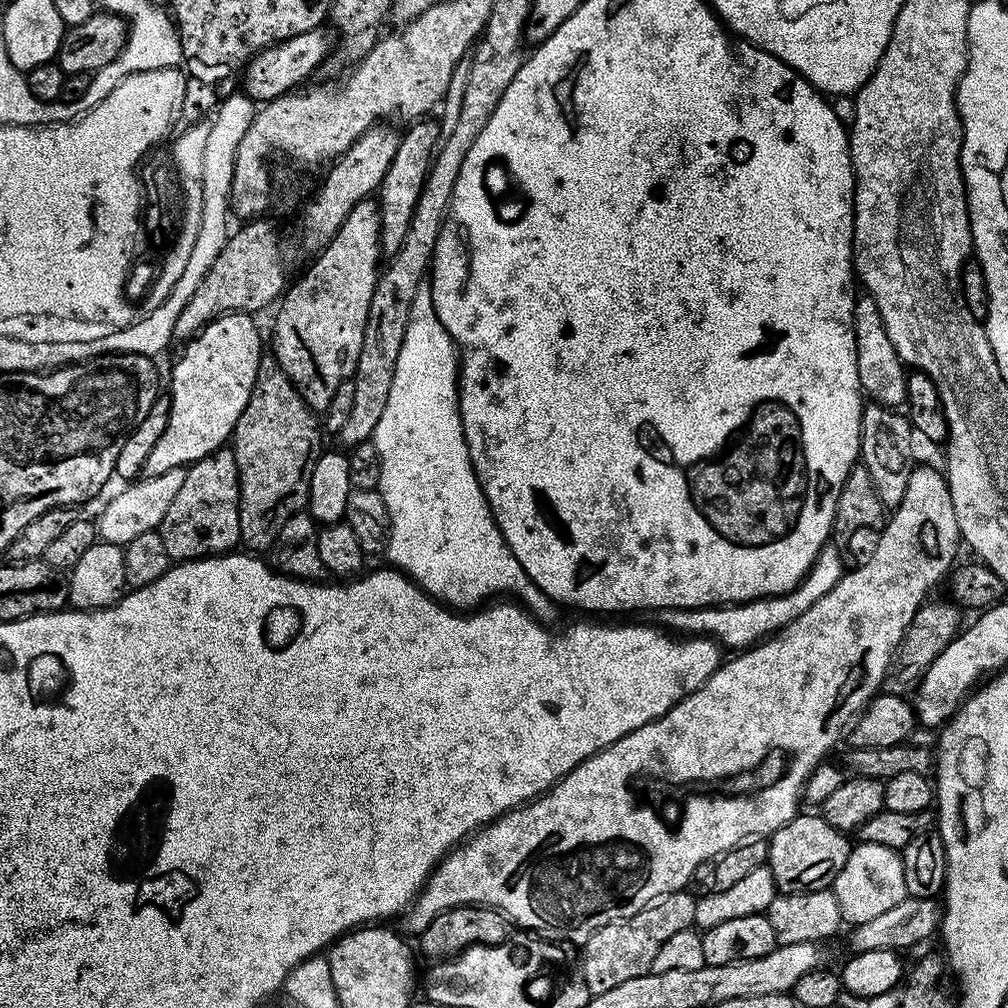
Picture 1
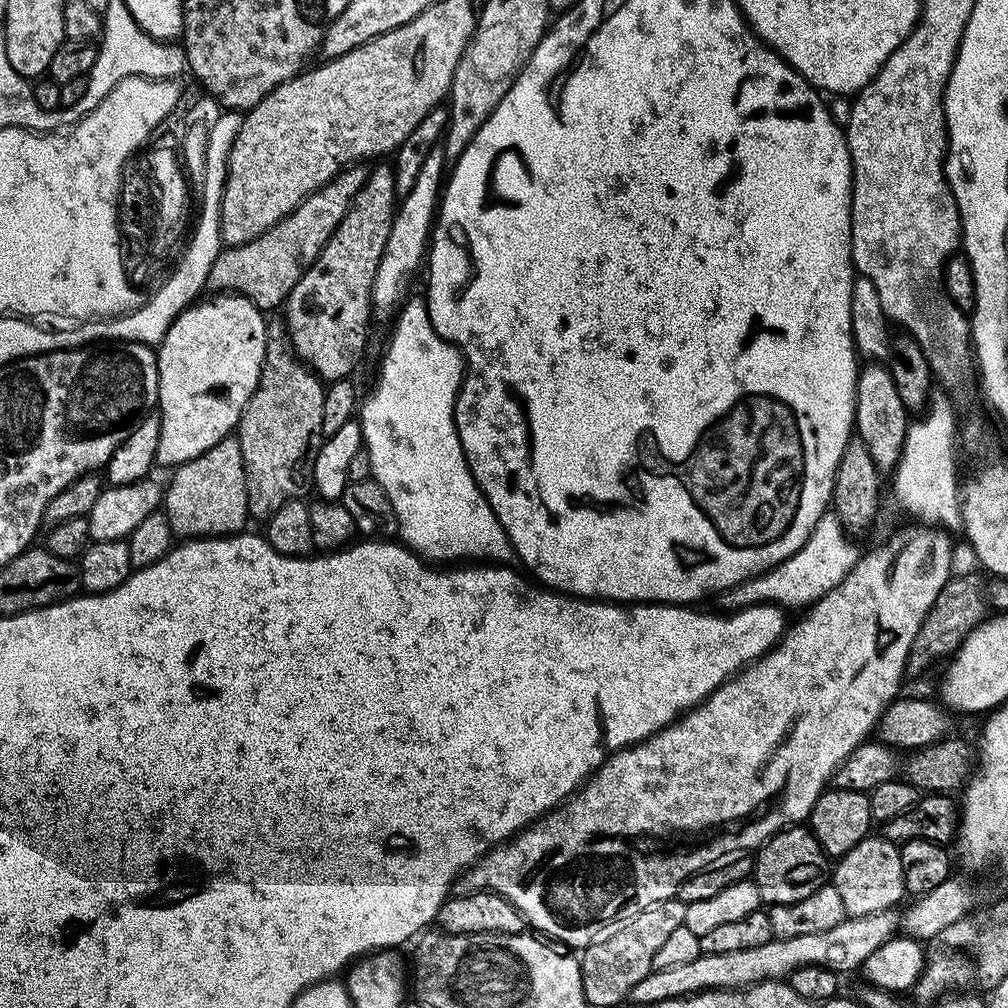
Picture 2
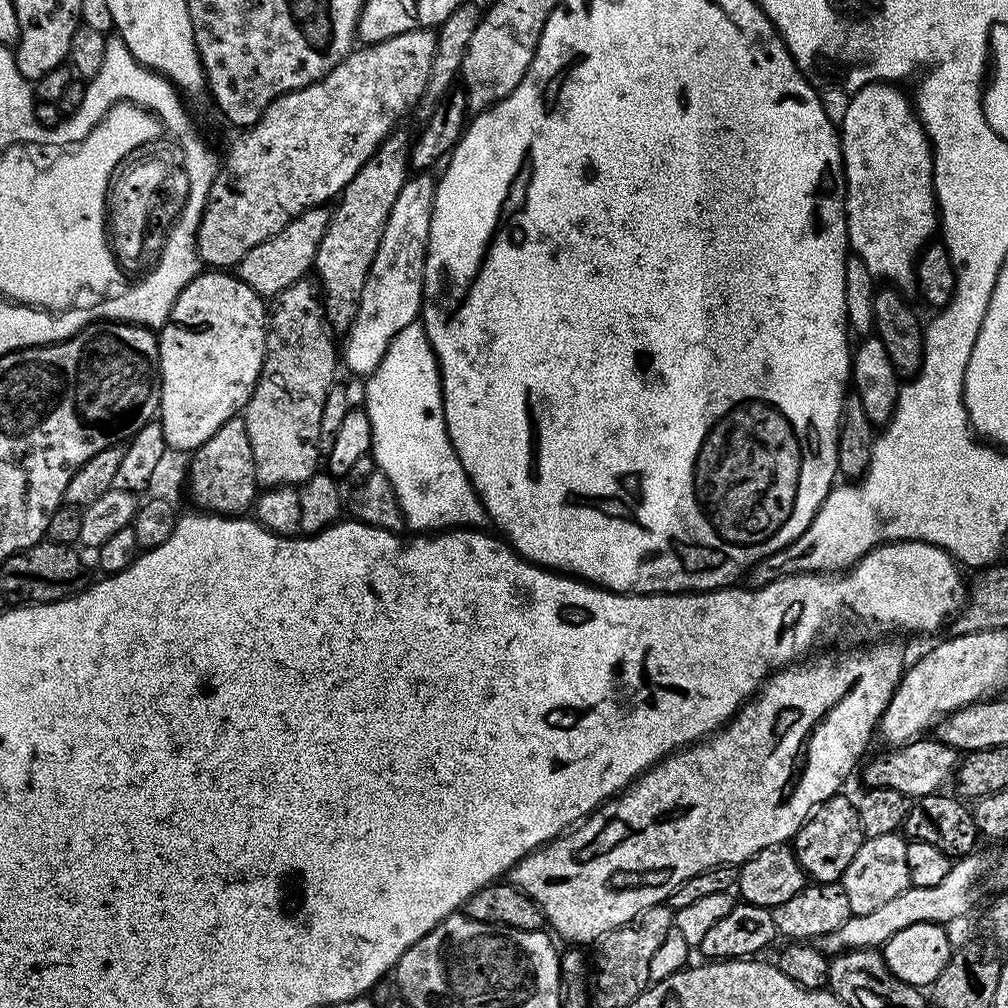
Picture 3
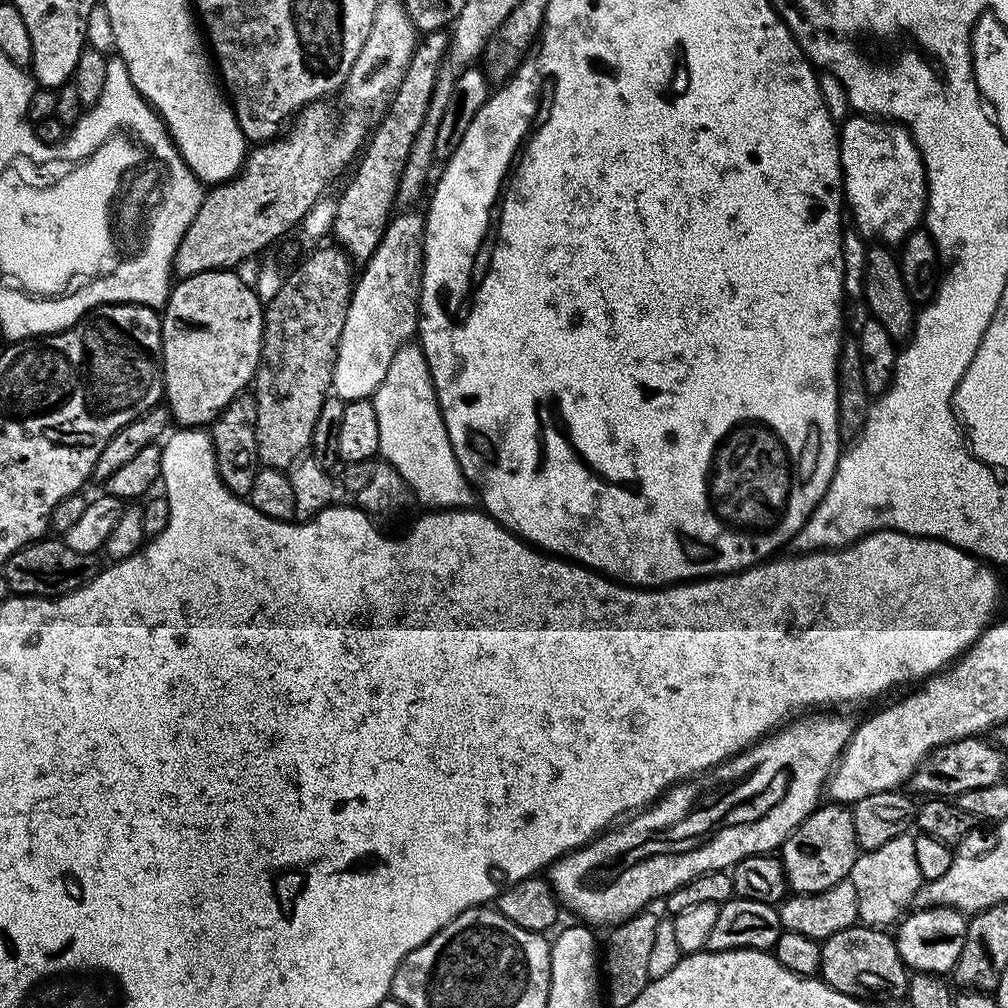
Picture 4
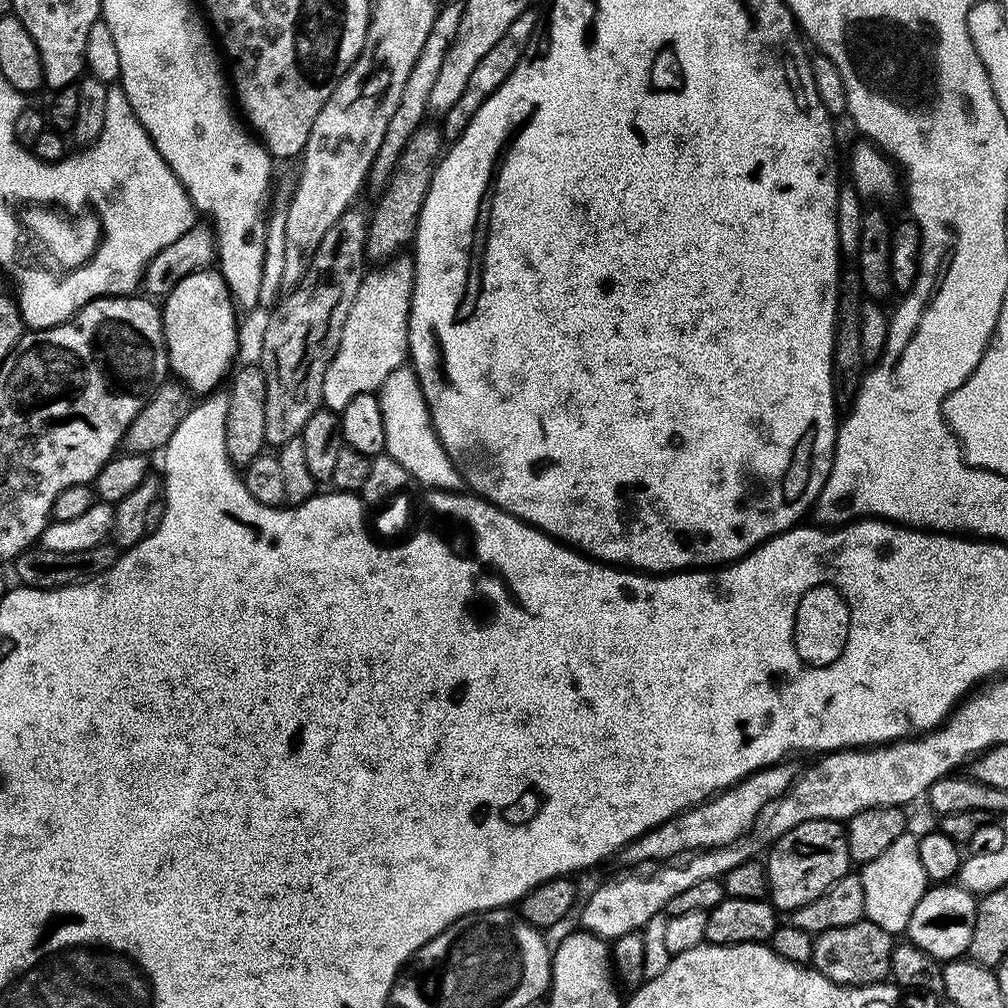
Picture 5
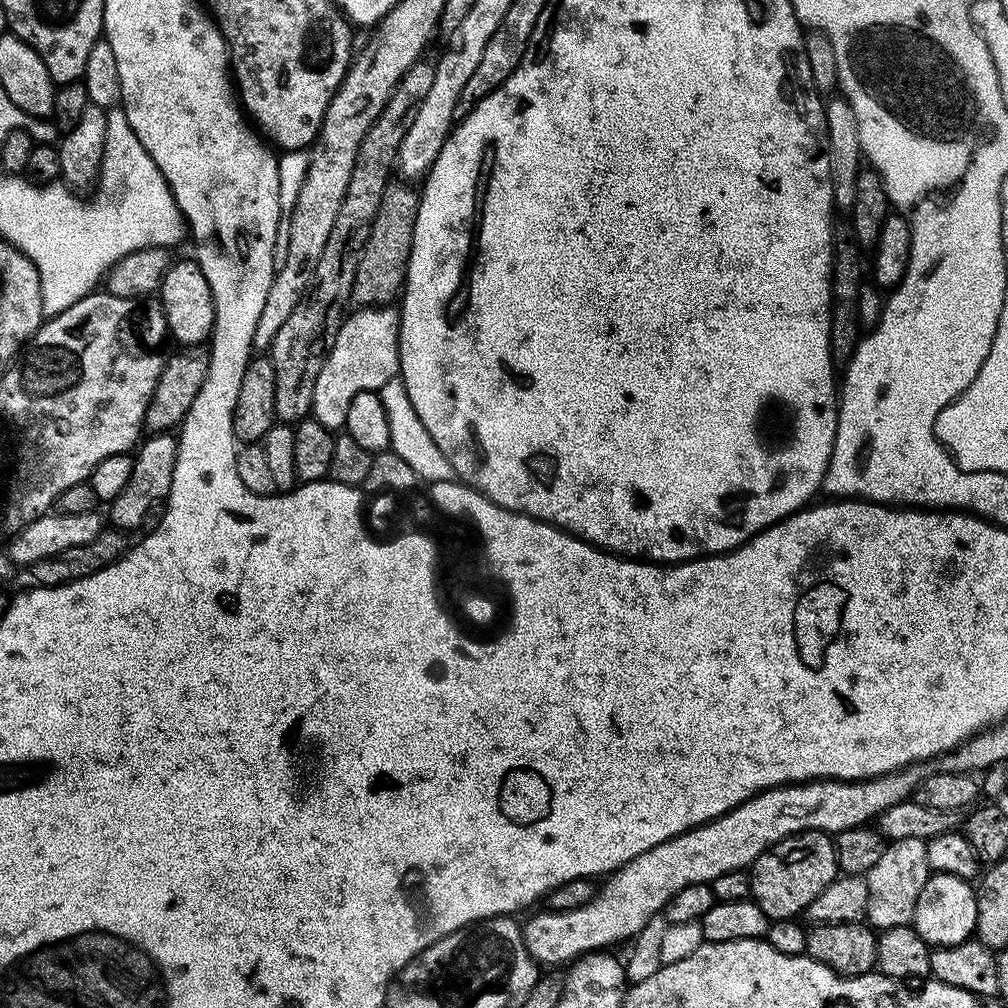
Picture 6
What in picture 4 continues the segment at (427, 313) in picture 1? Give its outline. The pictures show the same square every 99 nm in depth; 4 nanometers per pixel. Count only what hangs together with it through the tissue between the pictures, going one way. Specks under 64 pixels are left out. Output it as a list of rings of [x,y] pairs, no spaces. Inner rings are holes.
[[[409,342],[400,347],[390,362],[390,370],[386,370],[382,386],[378,386],[370,399],[374,414],[378,414],[379,455],[406,478],[409,493],[432,510],[473,507],[472,483],[462,474],[458,458],[454,458],[428,363],[419,343]]]

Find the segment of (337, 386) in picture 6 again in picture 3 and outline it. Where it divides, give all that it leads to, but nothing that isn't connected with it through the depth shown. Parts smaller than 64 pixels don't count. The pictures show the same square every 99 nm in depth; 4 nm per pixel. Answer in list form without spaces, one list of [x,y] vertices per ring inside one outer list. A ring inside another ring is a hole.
[[[413,175],[402,190],[398,190],[390,218],[386,218],[386,230],[382,230],[382,242],[378,242],[378,254],[374,254],[370,274],[362,286],[356,317],[346,330],[348,341],[342,344],[342,364],[361,378],[376,371],[394,334],[417,323],[424,306],[424,267],[436,197],[436,180],[428,176],[431,175]]]

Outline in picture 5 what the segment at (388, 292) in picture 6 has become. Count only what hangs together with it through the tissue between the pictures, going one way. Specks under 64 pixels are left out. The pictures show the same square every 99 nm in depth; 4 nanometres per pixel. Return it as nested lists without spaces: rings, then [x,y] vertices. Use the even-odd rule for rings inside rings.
[[[431,122],[421,124],[418,130],[406,142],[402,154],[398,158],[395,170],[390,174],[388,184],[379,189],[376,209],[368,216],[368,237],[364,247],[365,257],[372,262],[383,262],[403,253],[404,248],[416,238],[416,227],[422,214],[422,206],[426,202],[426,194],[430,190],[430,182],[436,173],[436,165],[442,155],[442,132]]]

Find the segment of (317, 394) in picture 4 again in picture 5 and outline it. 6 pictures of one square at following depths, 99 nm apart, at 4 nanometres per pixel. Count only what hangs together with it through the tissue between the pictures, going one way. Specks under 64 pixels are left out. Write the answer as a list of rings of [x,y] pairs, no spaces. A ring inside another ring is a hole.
[[[356,206],[347,208],[342,218],[338,218],[338,222],[334,222],[334,226],[326,230],[326,238],[322,238],[322,246],[318,246],[318,254],[314,254],[314,262],[310,262],[306,278],[302,278],[299,286],[291,289],[271,309],[272,317],[264,328],[258,357],[259,366],[266,378],[265,445],[279,446],[290,442],[290,438],[299,436],[306,422],[310,422],[310,414],[317,412],[323,405],[322,382],[340,345],[342,326],[346,326],[350,306],[354,306],[354,294],[358,294],[358,286],[362,286],[366,271],[364,247],[368,237],[368,216],[360,213],[358,209]]]

